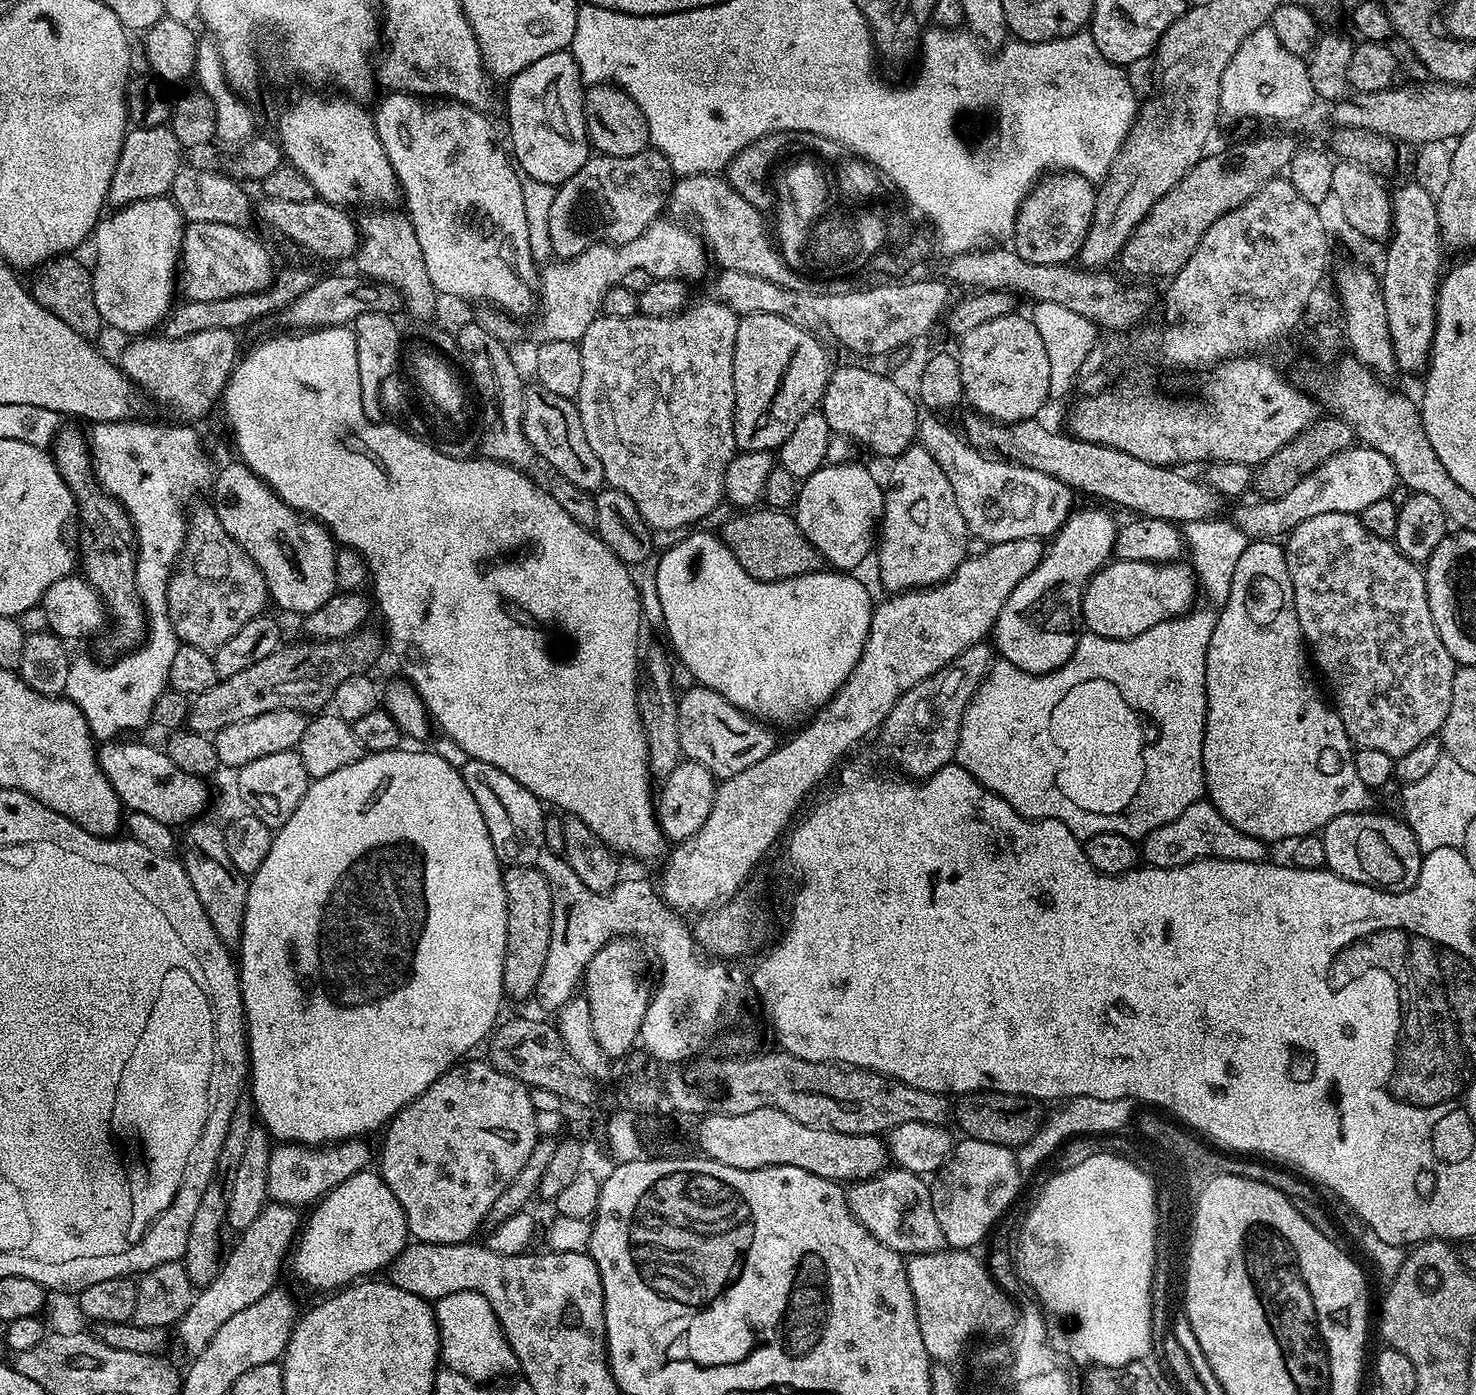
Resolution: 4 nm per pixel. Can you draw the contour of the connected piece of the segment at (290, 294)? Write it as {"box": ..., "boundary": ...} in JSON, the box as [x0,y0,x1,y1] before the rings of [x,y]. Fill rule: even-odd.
{"box":[162,268,314,340],"boundary":[[[284,268],[273,275],[272,281],[260,292],[254,294],[238,294],[234,298],[218,298],[218,302],[198,302],[185,299],[184,304],[177,303],[168,313],[162,325],[162,332],[169,340],[190,338],[190,334],[198,334],[201,330],[230,330],[239,333],[240,328],[248,328],[259,320],[267,318],[271,312],[283,313],[285,308],[294,302],[294,298],[302,298],[306,290],[314,282],[314,275],[308,268]]]}

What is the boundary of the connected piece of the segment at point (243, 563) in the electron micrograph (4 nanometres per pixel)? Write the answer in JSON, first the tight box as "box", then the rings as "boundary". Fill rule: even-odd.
{"box":[168,502,270,654],"boundary":[[[204,502],[193,512],[191,509],[186,519],[186,538],[176,560],[176,571],[168,583],[168,614],[180,643],[214,654],[250,618],[265,615],[264,607],[270,604],[268,587],[252,556],[226,534],[211,503]]]}

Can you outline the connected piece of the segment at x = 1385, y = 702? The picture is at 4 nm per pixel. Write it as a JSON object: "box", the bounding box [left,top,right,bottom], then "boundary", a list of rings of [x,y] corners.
{"box":[1284,512,1458,758],"boundary":[[[1336,512],[1315,515],[1314,518],[1307,519],[1306,522],[1302,522],[1297,528],[1293,528],[1291,532],[1287,533],[1287,540],[1284,557],[1290,570],[1290,582],[1294,586],[1294,602],[1296,603],[1300,632],[1310,645],[1310,656],[1315,667],[1318,672],[1318,667],[1320,667],[1320,672],[1324,675],[1329,690],[1332,691],[1330,700],[1336,713],[1342,718],[1342,726],[1346,730],[1348,739],[1356,748],[1382,750],[1393,758],[1402,754],[1410,754],[1410,750],[1414,750],[1414,746],[1418,746],[1418,742],[1426,742],[1426,738],[1437,735],[1444,727],[1446,718],[1450,714],[1454,674],[1458,667],[1452,655],[1446,650],[1446,646],[1434,626],[1421,565],[1399,552],[1392,540],[1378,538],[1378,534],[1370,534],[1370,530],[1366,530],[1366,526],[1362,526],[1359,515],[1354,513]]]}

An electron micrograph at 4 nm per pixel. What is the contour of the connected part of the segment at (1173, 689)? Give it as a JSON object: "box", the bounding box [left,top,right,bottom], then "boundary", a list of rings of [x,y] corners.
{"box":[955,607,1217,842],"boundary":[[[1193,607],[1182,616],[1173,616],[1170,620],[1150,626],[1142,634],[1129,640],[1102,638],[1084,634],[1076,641],[1074,654],[1057,672],[1045,672],[1043,676],[1031,676],[1009,660],[1000,658],[988,669],[988,675],[981,680],[978,690],[972,696],[962,714],[960,733],[956,743],[955,763],[965,768],[984,788],[1002,797],[1019,816],[1028,820],[1057,820],[1071,830],[1075,836],[1087,838],[1103,832],[1117,832],[1136,842],[1166,822],[1174,822],[1186,806],[1205,795],[1204,763],[1202,746],[1204,745],[1204,727],[1206,726],[1206,650],[1210,646],[1210,634],[1214,634],[1217,613],[1208,608]]]}

